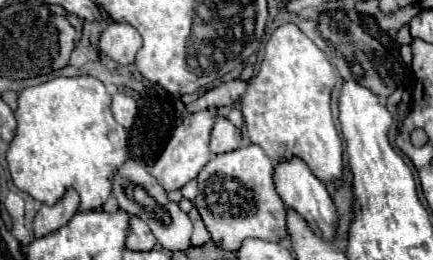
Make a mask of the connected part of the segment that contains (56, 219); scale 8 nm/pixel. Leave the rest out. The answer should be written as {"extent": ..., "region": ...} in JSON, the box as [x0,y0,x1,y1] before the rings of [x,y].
{"extent":[34,188,80,238],"region":[[[68,188],[56,204],[52,204],[52,206],[44,204],[38,210],[38,214],[34,216],[34,236],[42,238],[42,236],[58,230],[78,210],[80,210],[80,196],[78,196],[78,192],[74,188]]]}

